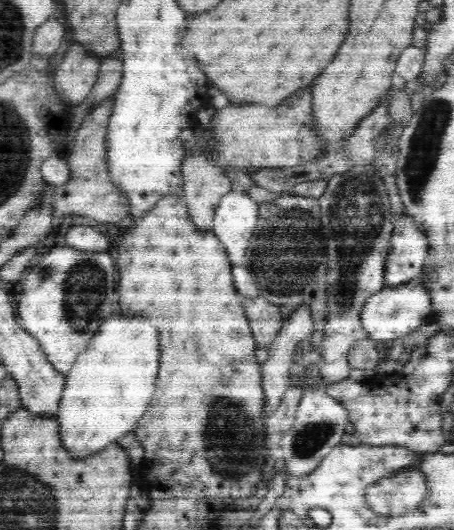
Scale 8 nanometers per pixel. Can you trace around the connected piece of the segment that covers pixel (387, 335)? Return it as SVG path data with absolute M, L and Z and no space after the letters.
M417 279L402 286L388 286L381 291L373 292L367 297L367 303L360 312L360 325L364 333L371 341L375 341L379 347L388 345L393 340L403 338L408 333L416 332L417 327L430 318L431 302L428 301L427 290Z

